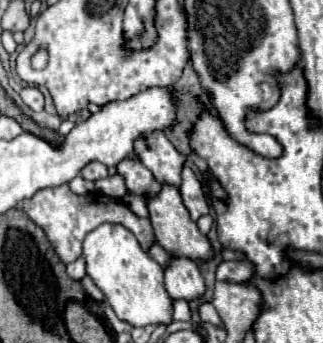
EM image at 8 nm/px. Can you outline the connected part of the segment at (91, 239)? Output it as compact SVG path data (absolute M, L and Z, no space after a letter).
M101 224L85 236L83 258L87 262L87 276L101 288L107 304L121 320L133 326L171 322L171 296L161 282L161 266L141 248L131 230L119 224Z

